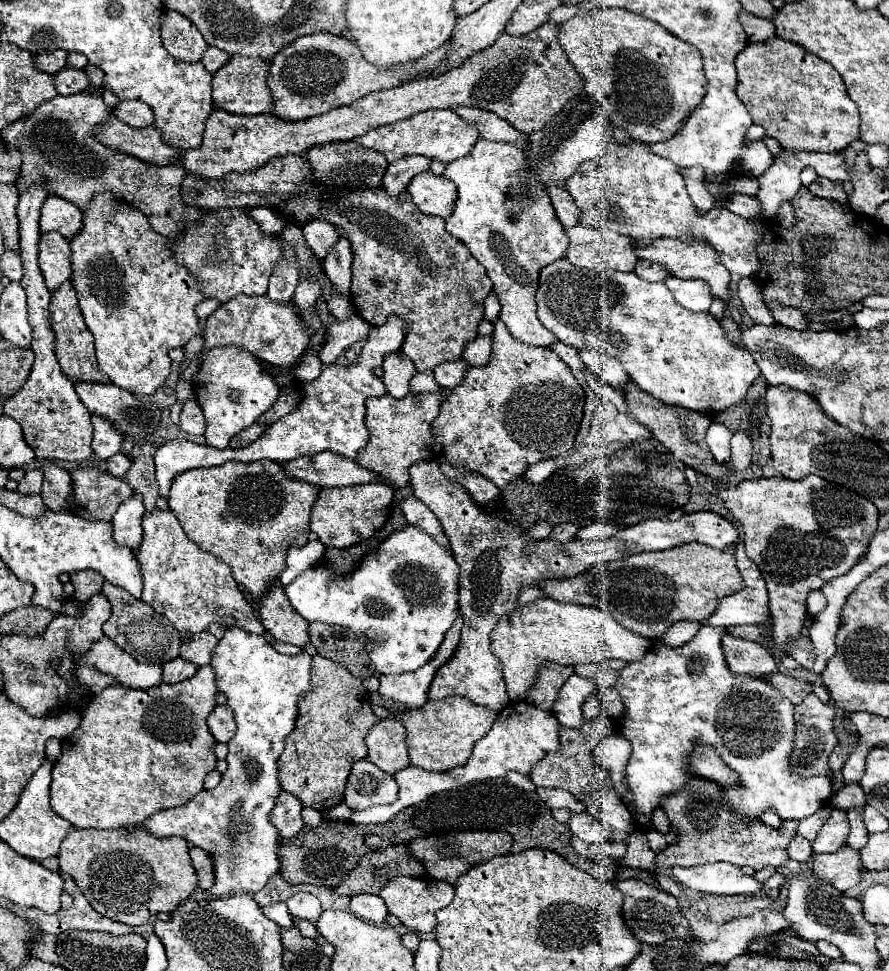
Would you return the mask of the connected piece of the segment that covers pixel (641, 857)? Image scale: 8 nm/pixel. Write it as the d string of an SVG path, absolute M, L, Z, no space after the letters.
M634 831L628 839L628 851L626 851L626 857L624 857L626 867L652 871L654 869L654 857L656 857L656 853L650 849L650 845L646 841L646 833Z

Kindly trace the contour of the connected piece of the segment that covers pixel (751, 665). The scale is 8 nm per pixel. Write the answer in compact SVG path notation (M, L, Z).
M732 635L722 637L722 651L728 663L728 669L736 675L750 677L768 677L780 671L778 661L770 655L770 651L754 641L738 639Z

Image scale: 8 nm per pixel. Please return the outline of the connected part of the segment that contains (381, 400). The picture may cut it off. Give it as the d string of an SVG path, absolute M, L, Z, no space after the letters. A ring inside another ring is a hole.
M436 391L436 393L420 393L420 395L408 393L404 399L394 399L390 395L368 399L366 401L366 411L368 411L366 427L370 431L370 439L368 439L366 447L362 447L358 451L356 463L360 463L366 469L372 469L376 473L382 473L396 487L406 487L408 485L408 469L412 463L416 463L416 461L442 461L442 445L438 445L438 441L434 441L434 433L430 433L432 421L436 419L440 405L442 405L442 397L444 397L444 393Z

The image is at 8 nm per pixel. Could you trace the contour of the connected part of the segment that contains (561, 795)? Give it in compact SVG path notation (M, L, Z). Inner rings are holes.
M537 786L535 792L550 809L564 807L564 809L570 809L572 813L586 811L586 807L572 793L566 793L564 789L551 789Z

